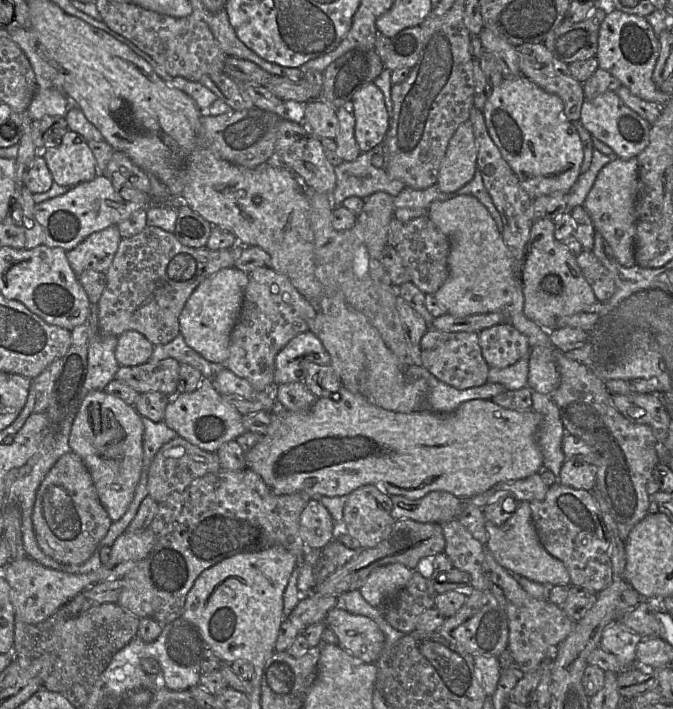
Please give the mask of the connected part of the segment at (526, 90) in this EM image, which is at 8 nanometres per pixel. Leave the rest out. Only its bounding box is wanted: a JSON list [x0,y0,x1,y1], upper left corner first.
[482,75,584,199]

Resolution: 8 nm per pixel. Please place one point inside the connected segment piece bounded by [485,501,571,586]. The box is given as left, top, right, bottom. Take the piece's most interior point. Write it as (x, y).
(515, 545)

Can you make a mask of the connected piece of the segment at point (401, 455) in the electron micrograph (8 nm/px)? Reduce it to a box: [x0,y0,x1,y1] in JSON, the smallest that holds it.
[245,386,543,500]

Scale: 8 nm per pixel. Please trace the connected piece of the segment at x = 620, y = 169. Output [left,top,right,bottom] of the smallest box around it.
[583,158,638,267]

